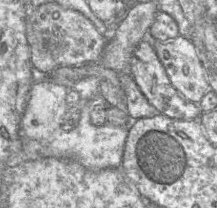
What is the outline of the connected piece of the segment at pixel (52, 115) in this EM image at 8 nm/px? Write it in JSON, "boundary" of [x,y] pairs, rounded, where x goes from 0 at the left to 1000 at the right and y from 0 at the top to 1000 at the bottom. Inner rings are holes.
{"boundary":[[[230,385],[175,389],[147,409],[97,567],[97,639],[106,663],[175,673],[194,692],[212,692],[226,750],[350,769],[415,817],[456,822],[507,808],[553,808],[562,788],[571,702],[590,654],[590,611],[525,606],[498,591],[475,606],[429,601],[415,572],[415,543],[429,495],[447,486],[410,486],[382,490],[382,519],[373,529],[355,606],[323,630],[290,630],[281,591],[313,529],[304,490],[313,433],[318,423],[300,409],[249,399]]]}

